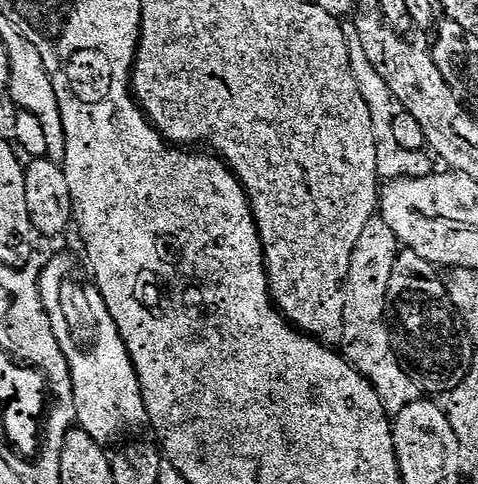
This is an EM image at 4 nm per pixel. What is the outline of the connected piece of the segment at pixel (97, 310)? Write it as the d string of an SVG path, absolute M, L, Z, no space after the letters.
M56 256L43 269L42 275L37 276L38 292L48 313L50 328L71 367L77 426L84 433L88 433L92 441L103 445L118 445L131 437L141 436L141 431L147 430L148 420L140 381L132 365L132 357L116 329L116 321L112 321L112 313L108 313L97 287L87 286L86 291L86 307L90 310L91 321L94 322L94 340L90 347L81 347L77 337L70 332L70 319L62 312L62 295L58 292L58 287L65 285L73 267L74 263L68 256Z

